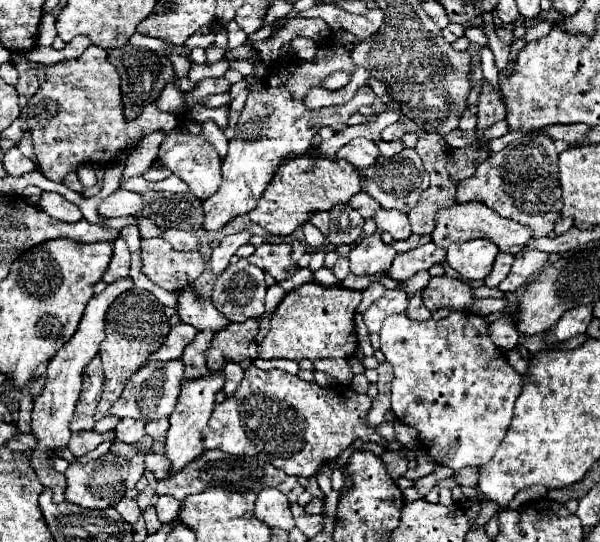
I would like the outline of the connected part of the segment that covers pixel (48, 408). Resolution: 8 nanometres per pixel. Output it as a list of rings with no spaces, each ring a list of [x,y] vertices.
[[[121,278],[113,284],[109,284],[101,294],[93,296],[85,308],[85,316],[81,318],[81,324],[77,328],[77,332],[71,336],[71,340],[65,342],[65,346],[61,346],[61,350],[55,354],[55,358],[49,362],[47,366],[47,384],[41,396],[35,398],[35,408],[33,408],[33,416],[31,416],[31,430],[33,436],[37,436],[37,446],[33,450],[31,456],[31,466],[39,478],[39,482],[43,486],[51,486],[53,488],[53,498],[57,502],[63,500],[63,492],[65,492],[65,476],[55,472],[49,466],[49,456],[47,456],[47,448],[59,448],[65,446],[69,442],[71,430],[69,430],[69,420],[73,416],[79,392],[81,392],[81,376],[83,376],[83,368],[85,364],[89,364],[93,360],[93,356],[97,356],[99,352],[99,344],[105,338],[105,312],[111,306],[111,302],[125,290],[133,288],[133,280],[131,278]]]

